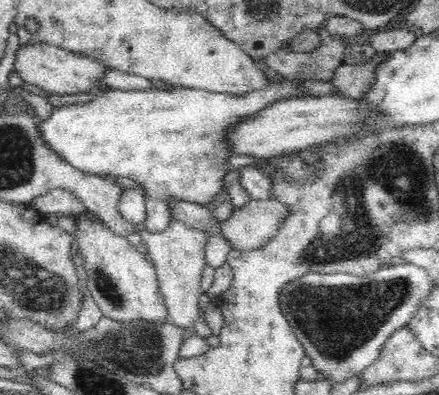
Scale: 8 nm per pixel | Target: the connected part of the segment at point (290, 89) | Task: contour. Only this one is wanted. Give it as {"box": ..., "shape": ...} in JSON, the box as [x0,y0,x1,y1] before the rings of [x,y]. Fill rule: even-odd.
{"box":[39,71,305,233],"shape":[[[268,71],[270,76],[265,89],[249,91],[243,95],[231,93],[215,93],[206,89],[191,89],[189,87],[175,87],[174,90],[119,90],[107,88],[103,95],[89,103],[75,103],[75,105],[61,105],[54,108],[46,119],[39,119],[41,137],[58,157],[70,163],[75,169],[85,173],[92,173],[106,177],[114,175],[128,177],[141,184],[148,197],[146,198],[147,218],[146,231],[161,233],[161,201],[168,201],[171,197],[178,200],[195,202],[209,206],[209,203],[223,191],[221,180],[229,172],[225,161],[231,155],[230,145],[226,141],[228,131],[245,116],[253,115],[274,104],[281,98],[297,98],[298,87],[305,81],[287,81],[281,75]]]}

